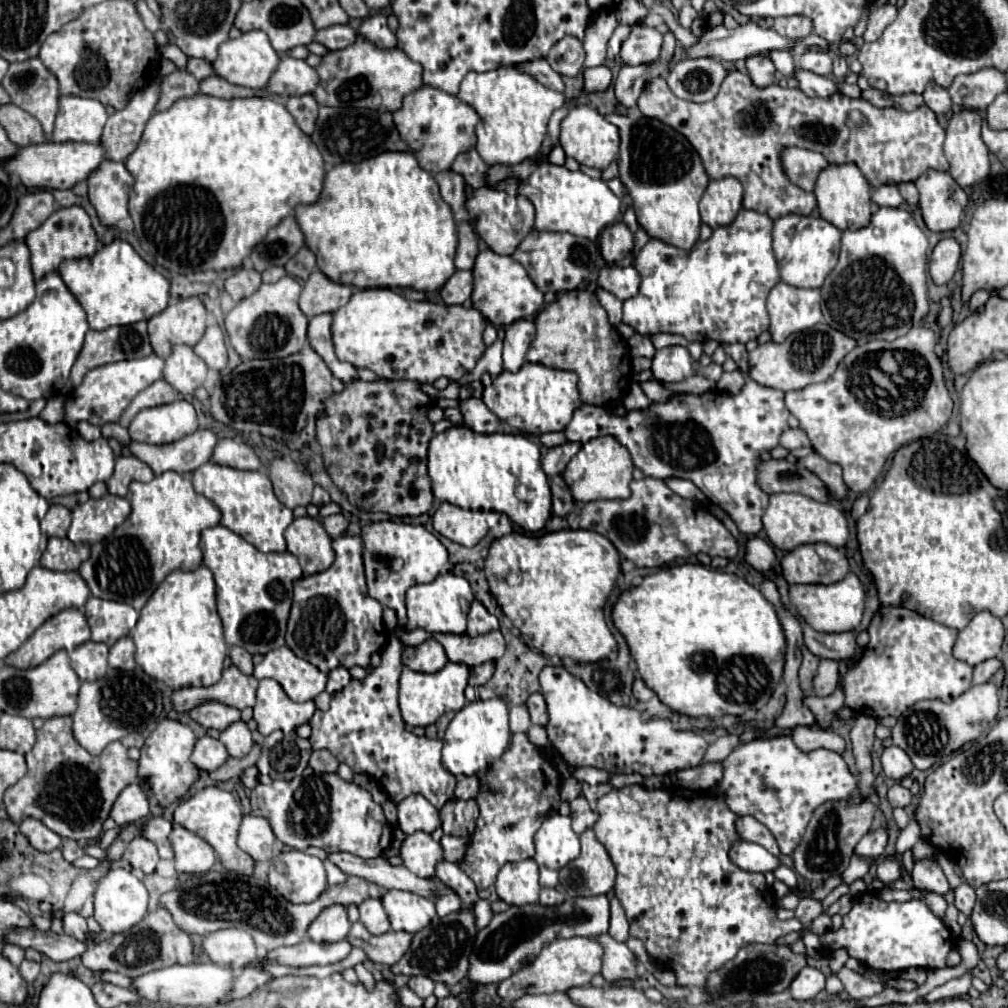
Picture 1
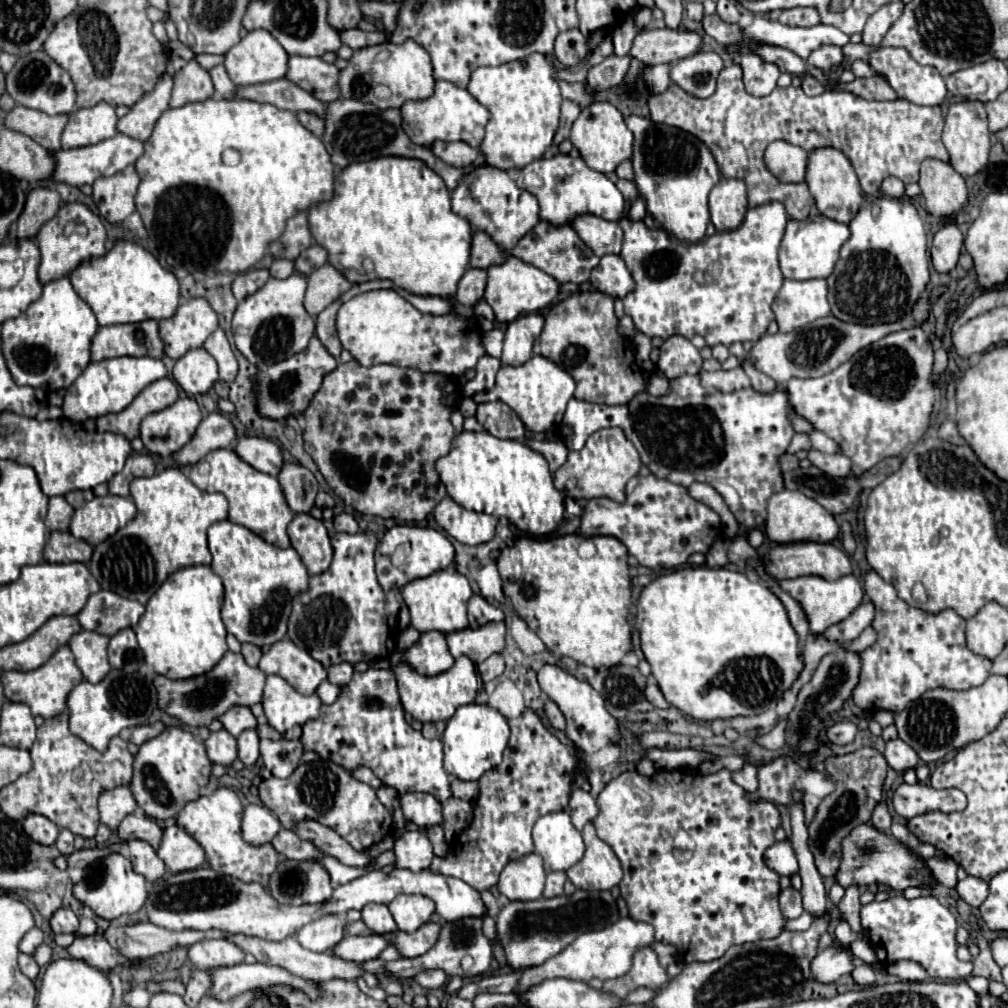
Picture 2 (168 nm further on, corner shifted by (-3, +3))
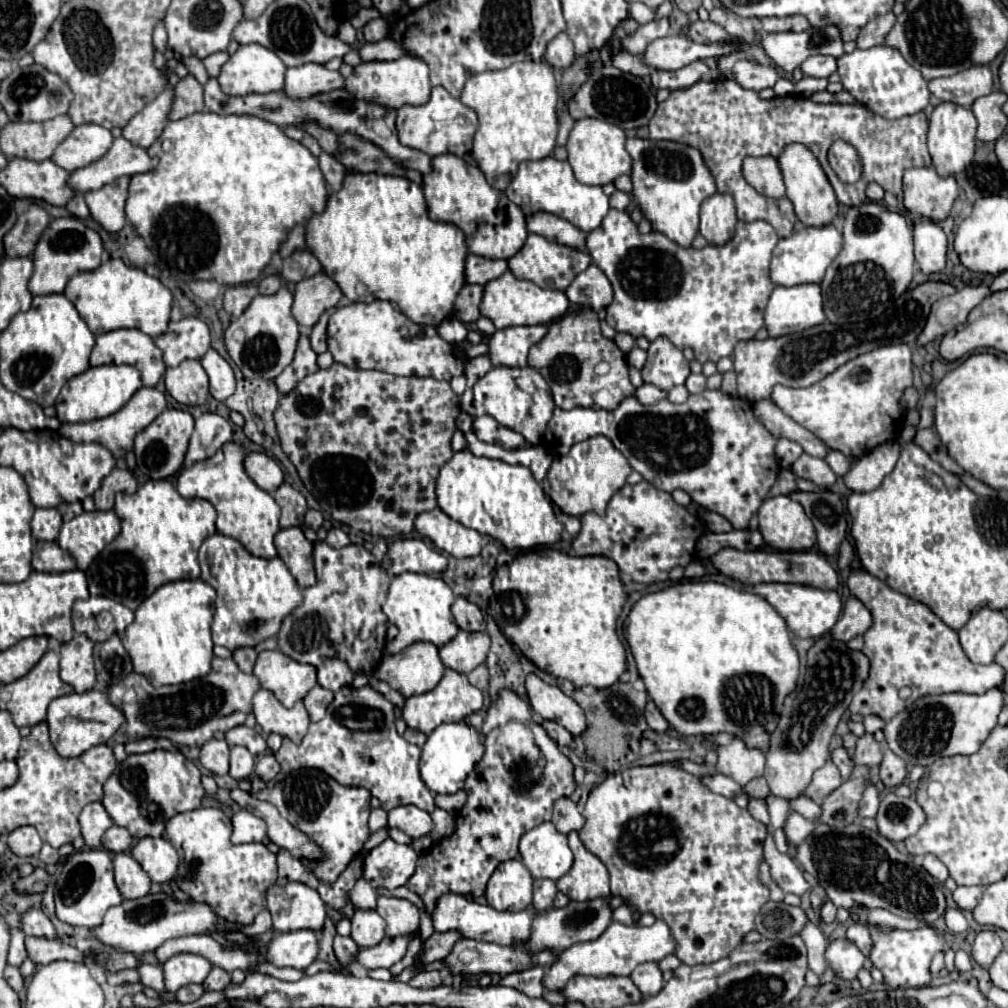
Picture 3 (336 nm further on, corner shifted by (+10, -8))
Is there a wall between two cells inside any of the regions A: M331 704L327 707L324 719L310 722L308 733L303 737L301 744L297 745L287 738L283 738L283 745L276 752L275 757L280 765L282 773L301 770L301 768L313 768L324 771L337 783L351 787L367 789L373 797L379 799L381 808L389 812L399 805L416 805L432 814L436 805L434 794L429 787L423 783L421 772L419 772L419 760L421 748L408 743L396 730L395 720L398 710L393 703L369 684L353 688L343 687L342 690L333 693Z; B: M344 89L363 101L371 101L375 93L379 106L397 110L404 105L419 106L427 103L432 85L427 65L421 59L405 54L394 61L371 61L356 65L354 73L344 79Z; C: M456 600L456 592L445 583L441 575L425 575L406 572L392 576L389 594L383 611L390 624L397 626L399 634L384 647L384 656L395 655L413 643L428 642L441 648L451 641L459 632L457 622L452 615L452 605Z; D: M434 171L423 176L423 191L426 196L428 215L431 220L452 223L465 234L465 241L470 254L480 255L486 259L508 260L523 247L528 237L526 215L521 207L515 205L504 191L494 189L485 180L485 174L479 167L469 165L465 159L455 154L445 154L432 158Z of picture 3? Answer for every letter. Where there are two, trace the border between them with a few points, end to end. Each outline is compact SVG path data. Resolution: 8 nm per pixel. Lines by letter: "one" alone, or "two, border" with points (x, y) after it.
A: one
B: one
C: one
D: one

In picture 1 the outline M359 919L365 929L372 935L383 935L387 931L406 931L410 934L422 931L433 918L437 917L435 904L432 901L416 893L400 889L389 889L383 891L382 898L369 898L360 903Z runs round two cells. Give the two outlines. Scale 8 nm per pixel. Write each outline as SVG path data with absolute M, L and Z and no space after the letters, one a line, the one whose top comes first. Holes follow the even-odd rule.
M389 889L383 891L380 900L394 931L415 934L437 917L435 904L432 901L410 891Z
M380 898L365 899L359 904L358 909L358 921L363 923L365 929L372 935L383 935L383 933L392 930L389 916L387 916Z

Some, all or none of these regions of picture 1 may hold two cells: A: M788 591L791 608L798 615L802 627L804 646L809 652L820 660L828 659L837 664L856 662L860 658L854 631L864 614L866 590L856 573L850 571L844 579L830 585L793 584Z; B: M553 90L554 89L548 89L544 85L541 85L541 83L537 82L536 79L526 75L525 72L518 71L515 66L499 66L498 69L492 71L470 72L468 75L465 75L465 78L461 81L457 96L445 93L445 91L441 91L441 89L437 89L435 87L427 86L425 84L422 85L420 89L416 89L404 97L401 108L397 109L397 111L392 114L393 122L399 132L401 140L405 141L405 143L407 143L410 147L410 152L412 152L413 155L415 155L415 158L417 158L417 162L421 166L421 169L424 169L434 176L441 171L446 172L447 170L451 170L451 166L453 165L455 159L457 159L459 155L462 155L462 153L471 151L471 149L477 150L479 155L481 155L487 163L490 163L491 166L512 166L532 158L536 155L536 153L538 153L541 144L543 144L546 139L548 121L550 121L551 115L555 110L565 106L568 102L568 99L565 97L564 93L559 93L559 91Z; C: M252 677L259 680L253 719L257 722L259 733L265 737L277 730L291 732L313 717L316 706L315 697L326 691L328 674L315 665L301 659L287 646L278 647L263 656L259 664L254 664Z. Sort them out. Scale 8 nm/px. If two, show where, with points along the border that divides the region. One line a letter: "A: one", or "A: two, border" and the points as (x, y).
A: two, border (798, 616), (812, 628), (822, 632), (853, 632)
B: two, border (456, 96), (466, 102), (478, 116), (474, 127), (476, 137), (474, 148)
C: two, border (259, 680), (265, 677), (272, 678), (293, 700), (299, 702), (313, 700)

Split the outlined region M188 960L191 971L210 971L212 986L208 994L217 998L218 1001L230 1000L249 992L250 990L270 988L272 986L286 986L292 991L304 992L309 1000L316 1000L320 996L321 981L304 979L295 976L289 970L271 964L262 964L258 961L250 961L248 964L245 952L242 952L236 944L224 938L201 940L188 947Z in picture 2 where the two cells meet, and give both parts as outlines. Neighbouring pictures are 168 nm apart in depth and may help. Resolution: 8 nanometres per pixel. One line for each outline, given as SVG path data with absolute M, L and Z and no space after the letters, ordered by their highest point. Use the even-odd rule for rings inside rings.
M224 938L196 942L188 947L187 954L191 971L212 971L247 960L245 952Z
M242 961L240 964L232 966L218 967L210 971L212 977L212 986L208 990L208 994L217 998L218 1001L230 1000L249 992L250 990L270 988L272 986L286 986L292 991L304 992L308 996L309 1000L316 1000L320 996L321 981L304 979L300 976L295 976L289 970L285 970L280 966L274 966L271 964L262 964L258 961L250 961L252 964L248 964L249 961Z

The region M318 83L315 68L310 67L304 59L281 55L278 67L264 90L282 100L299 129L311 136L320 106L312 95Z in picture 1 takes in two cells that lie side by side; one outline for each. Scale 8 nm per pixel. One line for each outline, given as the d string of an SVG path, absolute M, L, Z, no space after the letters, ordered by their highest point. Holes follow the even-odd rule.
M281 55L278 67L264 90L284 101L297 95L313 94L318 83L319 76L315 68L310 67L304 59Z
M312 94L297 95L283 101L284 107L291 113L299 129L310 135L313 133L318 117L319 106Z

